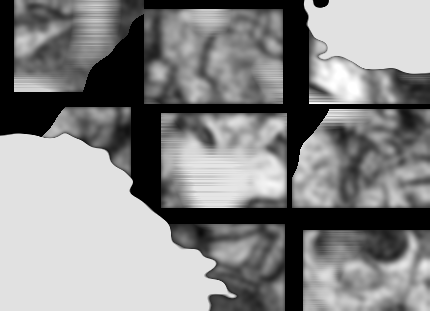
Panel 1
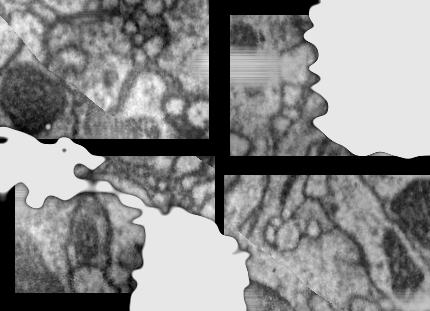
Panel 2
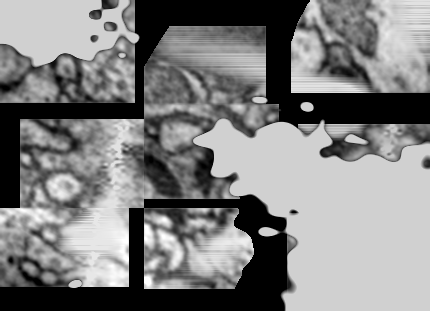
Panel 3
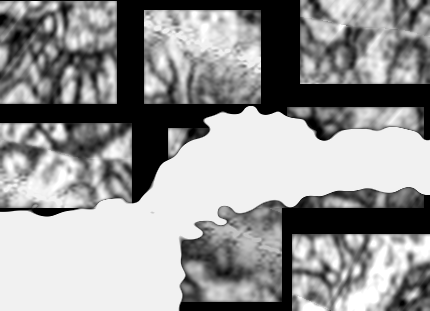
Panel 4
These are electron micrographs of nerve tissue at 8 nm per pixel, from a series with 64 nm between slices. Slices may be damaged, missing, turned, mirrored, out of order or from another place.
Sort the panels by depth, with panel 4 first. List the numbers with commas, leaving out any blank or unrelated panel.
4, 1, 3, 2

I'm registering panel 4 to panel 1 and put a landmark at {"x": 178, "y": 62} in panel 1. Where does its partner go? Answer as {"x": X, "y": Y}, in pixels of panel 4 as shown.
{"x": 44, "y": 173}

